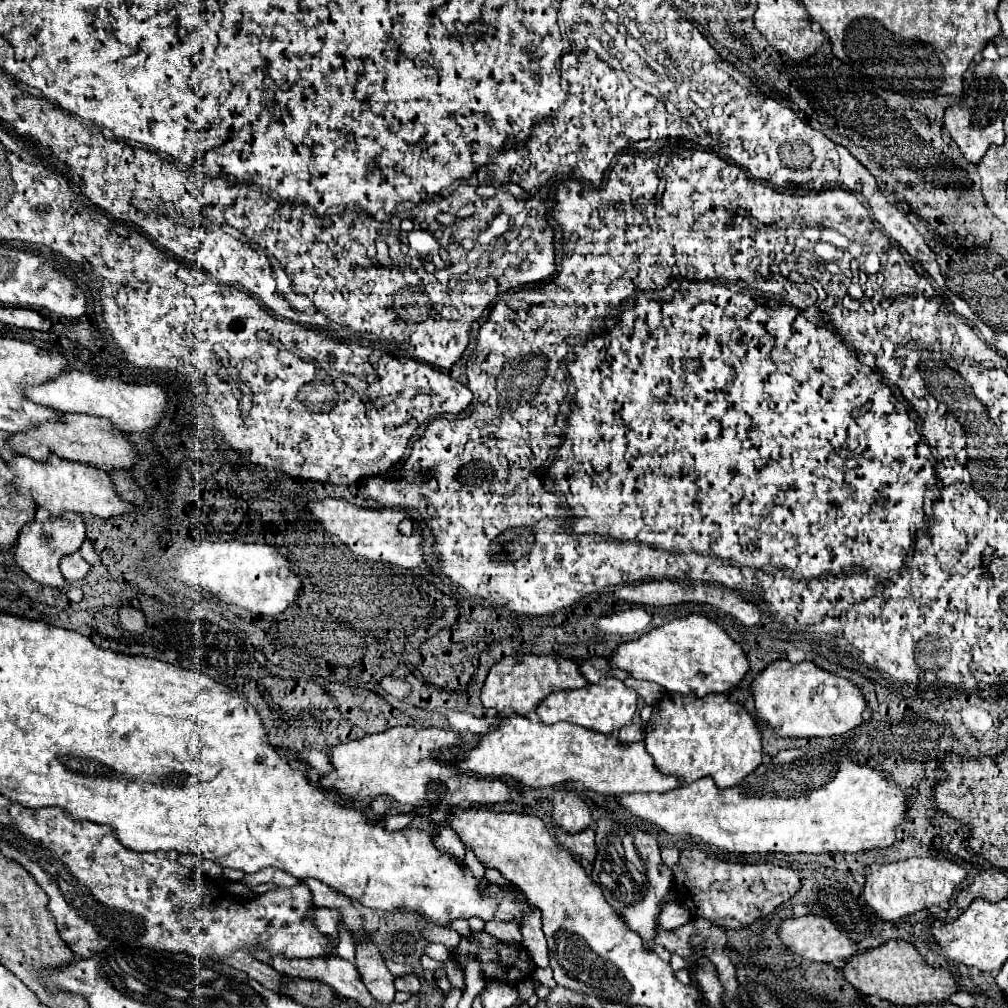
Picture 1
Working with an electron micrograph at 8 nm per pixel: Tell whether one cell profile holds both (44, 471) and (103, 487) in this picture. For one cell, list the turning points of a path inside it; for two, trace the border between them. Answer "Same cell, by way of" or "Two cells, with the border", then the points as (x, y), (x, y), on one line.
Same cell, by way of (102, 489)

